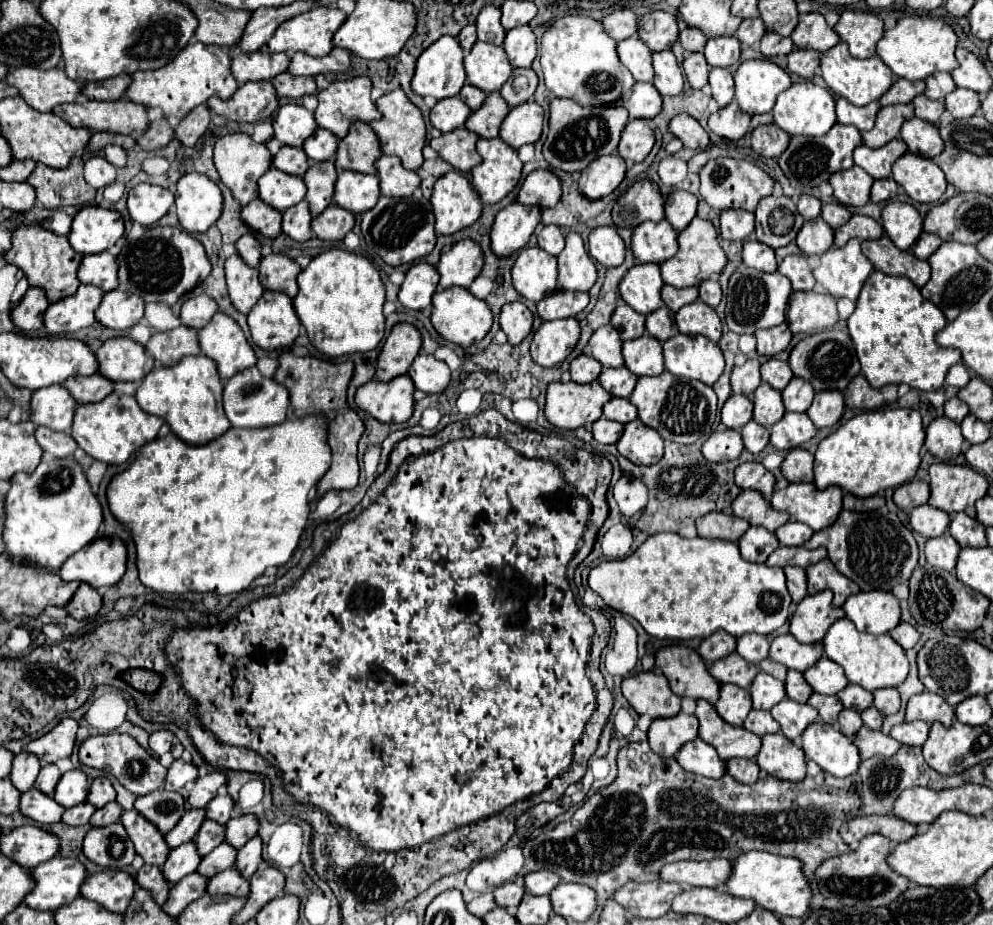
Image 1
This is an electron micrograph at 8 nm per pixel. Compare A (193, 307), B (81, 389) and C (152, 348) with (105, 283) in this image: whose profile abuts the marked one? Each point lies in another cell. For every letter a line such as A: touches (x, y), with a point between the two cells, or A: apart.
A: apart
B: apart
C: apart

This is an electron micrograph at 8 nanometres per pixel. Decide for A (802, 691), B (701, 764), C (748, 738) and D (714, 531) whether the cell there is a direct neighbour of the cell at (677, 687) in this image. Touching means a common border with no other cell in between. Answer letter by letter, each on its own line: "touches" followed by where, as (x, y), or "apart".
A: apart
B: apart
C: touches (707, 701)
D: apart

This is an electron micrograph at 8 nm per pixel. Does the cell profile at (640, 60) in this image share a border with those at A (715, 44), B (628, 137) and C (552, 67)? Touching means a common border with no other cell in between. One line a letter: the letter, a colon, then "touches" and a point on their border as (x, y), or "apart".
A: apart
B: apart
C: touches (624, 64)

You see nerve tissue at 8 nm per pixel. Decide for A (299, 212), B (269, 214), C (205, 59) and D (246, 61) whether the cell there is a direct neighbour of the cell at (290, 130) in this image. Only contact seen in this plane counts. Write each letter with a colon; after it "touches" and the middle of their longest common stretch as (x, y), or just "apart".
A: apart
B: apart
C: apart
D: apart

